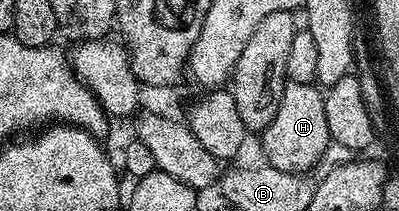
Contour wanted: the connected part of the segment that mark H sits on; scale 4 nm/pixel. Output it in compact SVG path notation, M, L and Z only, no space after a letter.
M288 81L284 87L282 103L278 103L278 115L264 128L264 153L267 164L278 171L287 173L307 173L315 170L316 164L323 162L330 138L326 127L326 107L324 93L315 84Z

